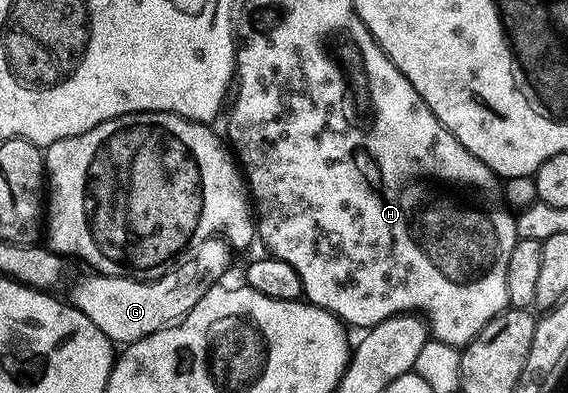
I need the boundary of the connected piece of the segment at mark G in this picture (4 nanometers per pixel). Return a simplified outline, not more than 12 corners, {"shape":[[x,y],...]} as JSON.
{"shape":[[210,238],[157,282],[80,279],[68,298],[115,344],[186,318],[225,279]]}

